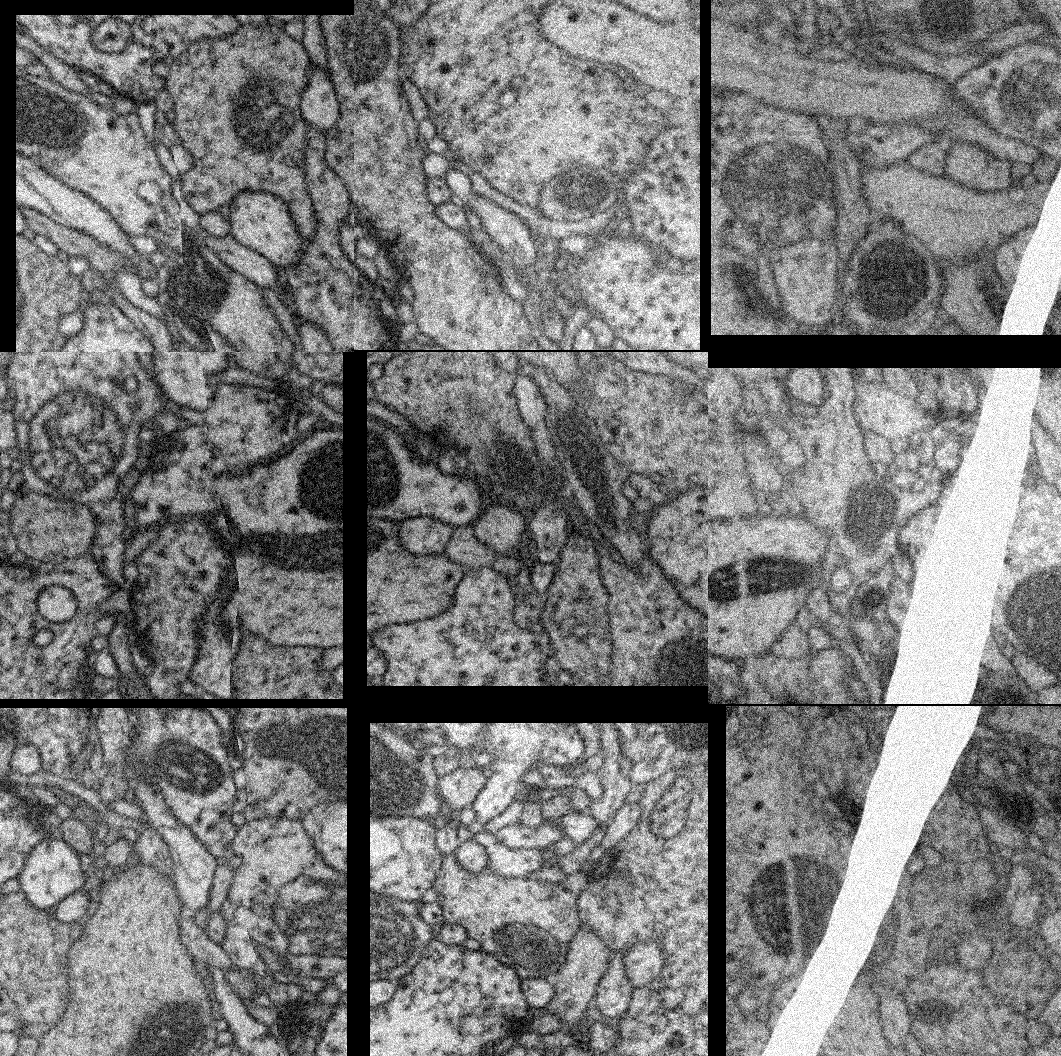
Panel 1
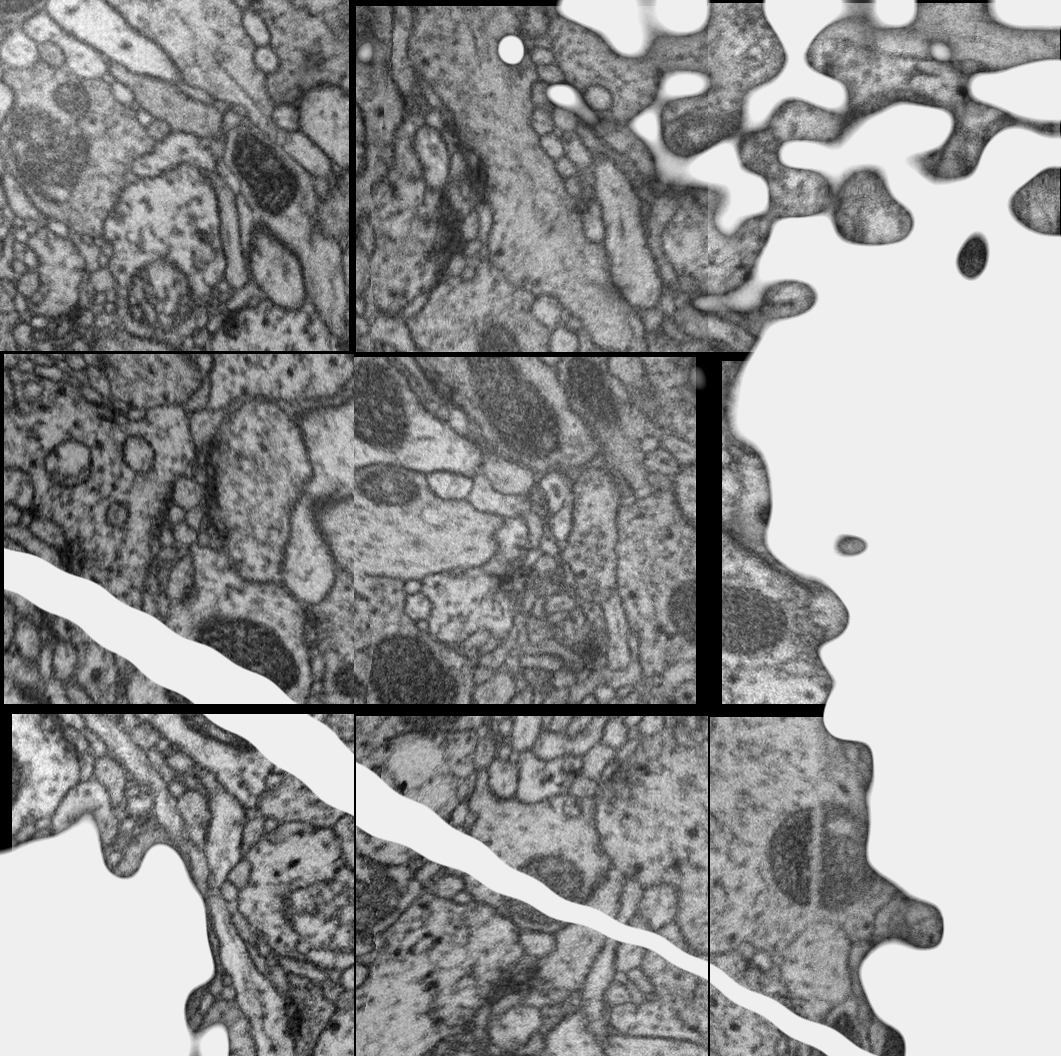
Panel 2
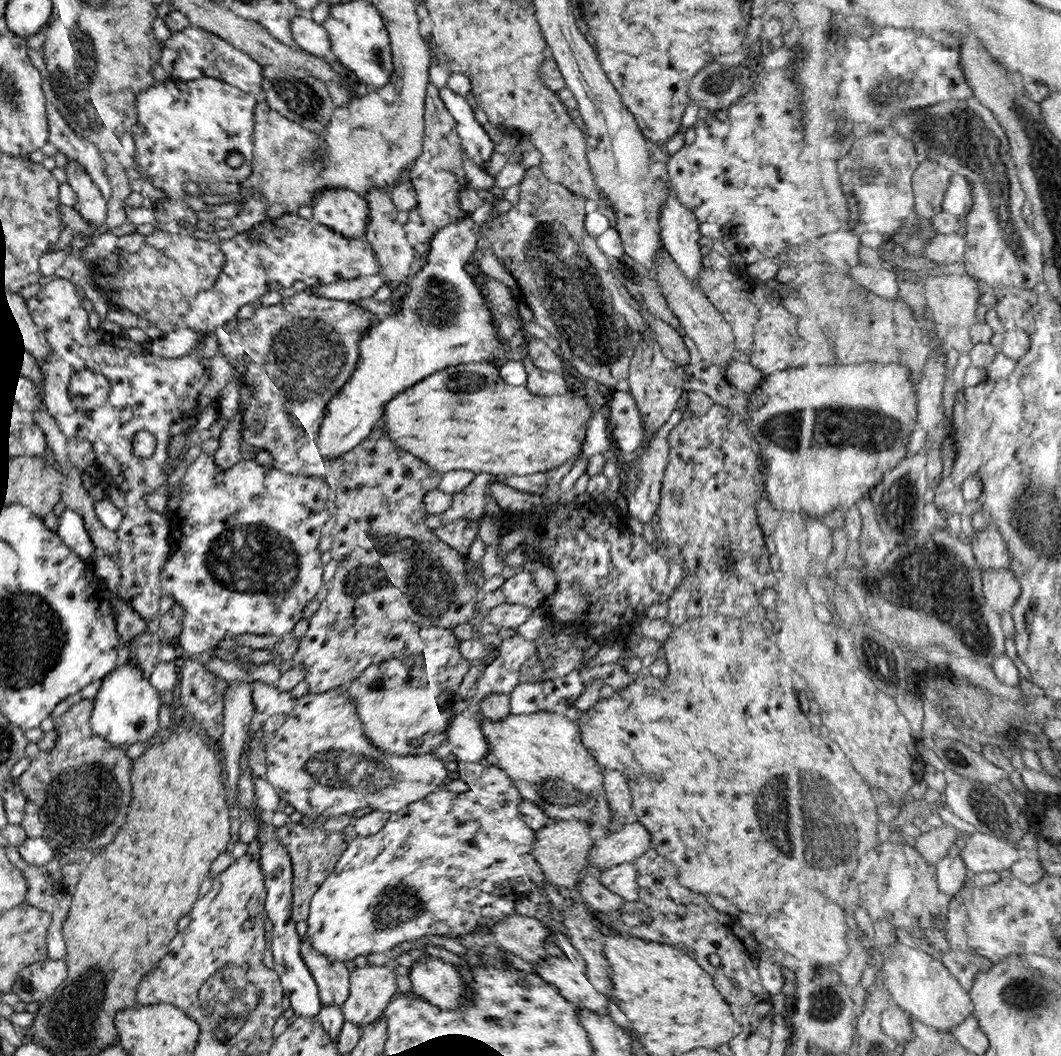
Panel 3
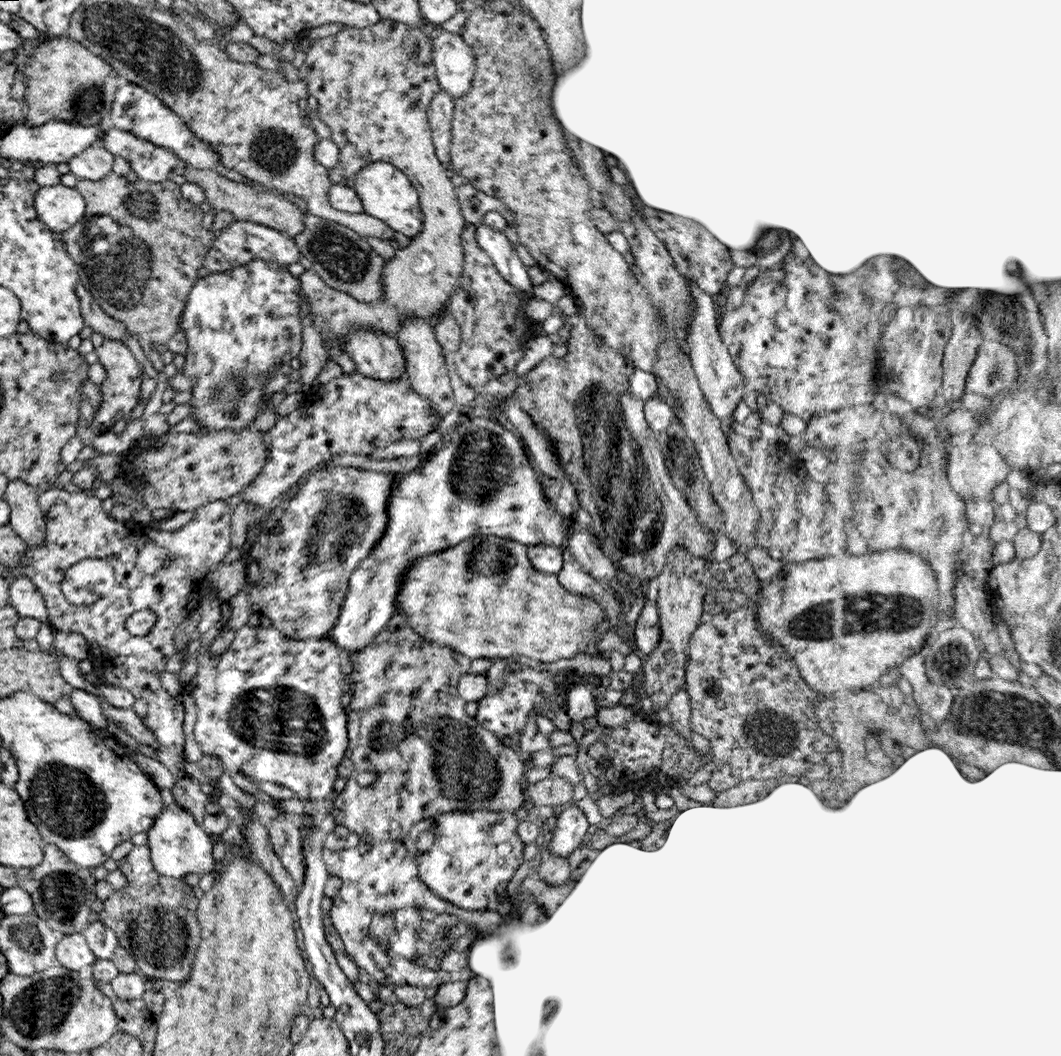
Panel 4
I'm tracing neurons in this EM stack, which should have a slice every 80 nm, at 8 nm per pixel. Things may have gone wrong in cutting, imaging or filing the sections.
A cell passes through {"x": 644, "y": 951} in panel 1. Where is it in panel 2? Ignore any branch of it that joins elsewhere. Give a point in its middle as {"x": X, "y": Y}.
{"x": 661, "y": 906}

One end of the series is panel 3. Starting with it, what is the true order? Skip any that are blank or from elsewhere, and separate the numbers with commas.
3, 4, 2, 1

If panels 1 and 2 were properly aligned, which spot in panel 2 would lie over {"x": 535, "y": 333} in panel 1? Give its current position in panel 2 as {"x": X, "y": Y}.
{"x": 612, "y": 277}

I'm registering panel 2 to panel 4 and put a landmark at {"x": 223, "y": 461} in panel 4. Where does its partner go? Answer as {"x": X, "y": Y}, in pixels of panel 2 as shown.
{"x": 170, "y": 365}

